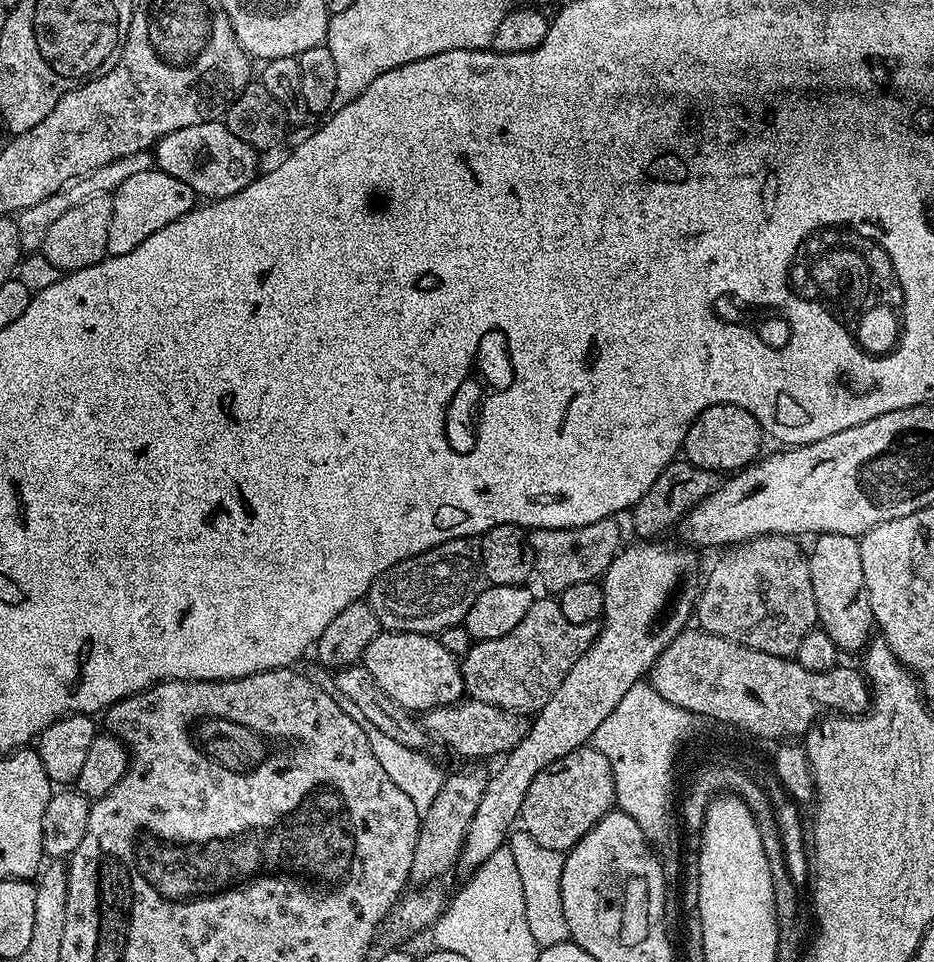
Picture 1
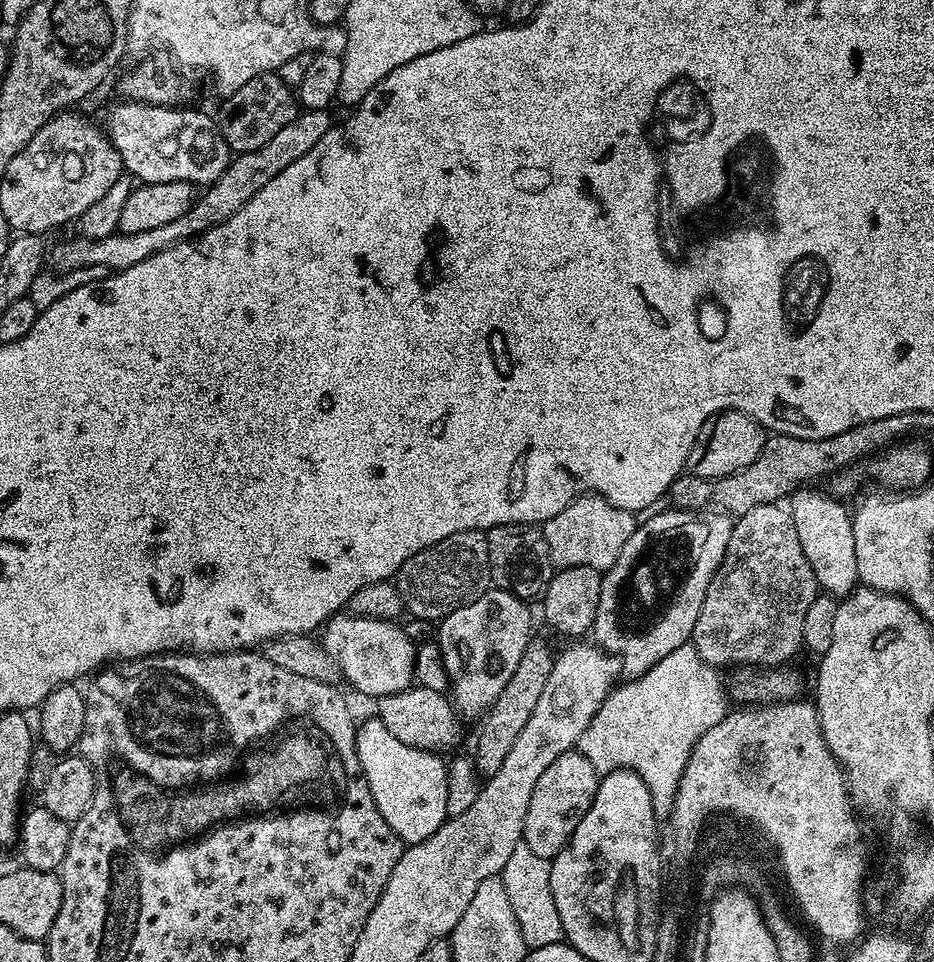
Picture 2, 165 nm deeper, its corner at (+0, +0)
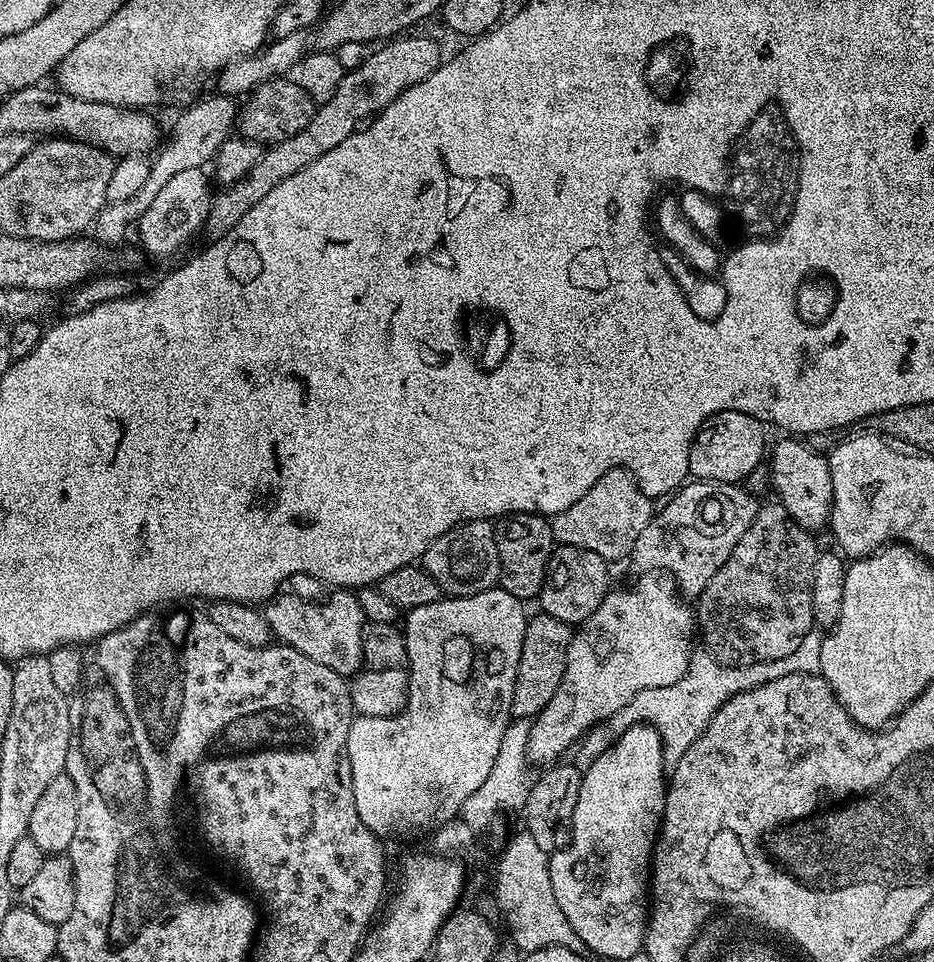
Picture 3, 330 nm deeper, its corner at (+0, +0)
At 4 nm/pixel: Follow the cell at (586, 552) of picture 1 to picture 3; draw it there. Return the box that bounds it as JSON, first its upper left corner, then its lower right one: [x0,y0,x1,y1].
[551,468,654,562]

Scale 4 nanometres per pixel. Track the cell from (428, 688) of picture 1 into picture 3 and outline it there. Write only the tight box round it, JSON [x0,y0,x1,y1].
[262,590,366,678]

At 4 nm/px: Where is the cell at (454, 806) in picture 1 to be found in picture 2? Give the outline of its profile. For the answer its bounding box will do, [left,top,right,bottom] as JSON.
[474,634,554,778]

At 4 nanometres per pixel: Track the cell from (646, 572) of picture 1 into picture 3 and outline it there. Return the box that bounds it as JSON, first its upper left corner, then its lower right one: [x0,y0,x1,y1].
[630,480,758,598]

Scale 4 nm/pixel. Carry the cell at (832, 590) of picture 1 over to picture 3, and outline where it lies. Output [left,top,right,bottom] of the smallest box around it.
[770,438,832,534]

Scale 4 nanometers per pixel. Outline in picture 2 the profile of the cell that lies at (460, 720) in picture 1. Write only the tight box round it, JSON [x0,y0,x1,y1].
[375,686,461,753]

